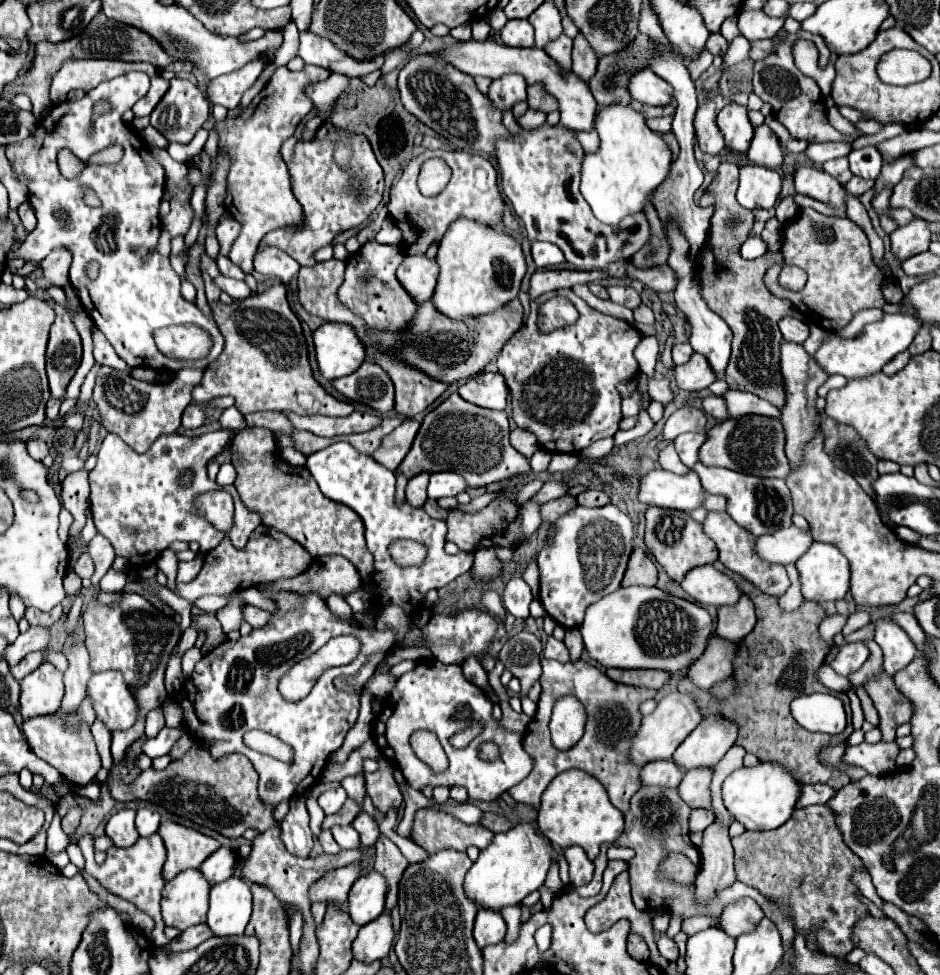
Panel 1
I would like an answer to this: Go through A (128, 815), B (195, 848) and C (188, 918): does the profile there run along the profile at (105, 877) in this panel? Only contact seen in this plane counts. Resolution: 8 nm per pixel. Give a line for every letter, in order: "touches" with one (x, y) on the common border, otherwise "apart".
A: touches (128, 846)
B: touches (165, 855)
C: touches (160, 906)

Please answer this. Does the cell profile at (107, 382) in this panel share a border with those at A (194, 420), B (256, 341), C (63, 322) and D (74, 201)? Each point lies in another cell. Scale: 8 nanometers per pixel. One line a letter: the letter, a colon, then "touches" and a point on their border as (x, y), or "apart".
A: touches (182, 413)
B: touches (196, 384)
C: apart
D: touches (190, 366)

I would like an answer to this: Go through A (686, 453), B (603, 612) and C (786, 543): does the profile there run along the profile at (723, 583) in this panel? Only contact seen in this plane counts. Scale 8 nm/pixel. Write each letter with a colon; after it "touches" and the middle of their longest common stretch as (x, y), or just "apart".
A: apart
B: touches (699, 604)
C: apart

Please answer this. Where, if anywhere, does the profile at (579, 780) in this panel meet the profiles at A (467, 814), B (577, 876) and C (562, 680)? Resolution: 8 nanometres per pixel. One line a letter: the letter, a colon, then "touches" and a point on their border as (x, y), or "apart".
A: apart
B: touches (582, 849)
C: touches (590, 775)

